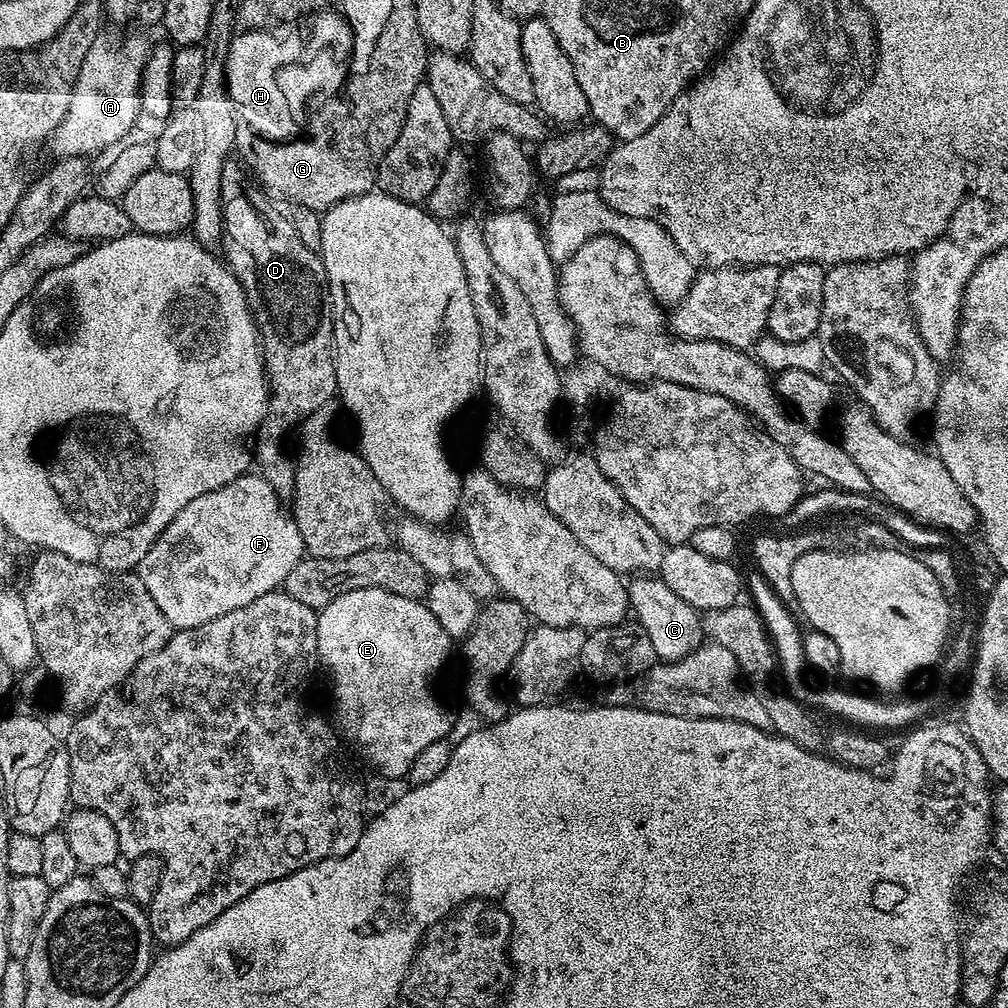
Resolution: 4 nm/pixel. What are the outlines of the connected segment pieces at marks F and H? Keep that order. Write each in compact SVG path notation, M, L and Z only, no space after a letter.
M245 474L182 506L150 550L146 550L146 558L142 558L138 566L138 575L142 586L150 590L150 598L154 598L158 610L166 614L166 622L170 622L172 629L179 630L202 626L202 622L210 622L210 618L222 618L222 614L230 614L230 610L250 606L250 602L262 598L262 594L277 591L286 574L290 574L305 556L304 539L285 501L264 476Z
M300 27L295 31L298 44L302 44L300 48L290 48L290 44L286 44L285 36L275 36L276 32L272 30L244 30L241 36L240 33L233 35L232 45L224 56L226 86L236 107L237 117L243 123L245 120L255 135L268 137L270 141L285 141L299 137L300 127L310 112L306 98L302 100L300 108L292 108L292 102L286 98L280 82L284 70L308 64L316 52L316 42L312 42L312 48L304 48L308 38L304 38L304 31Z

